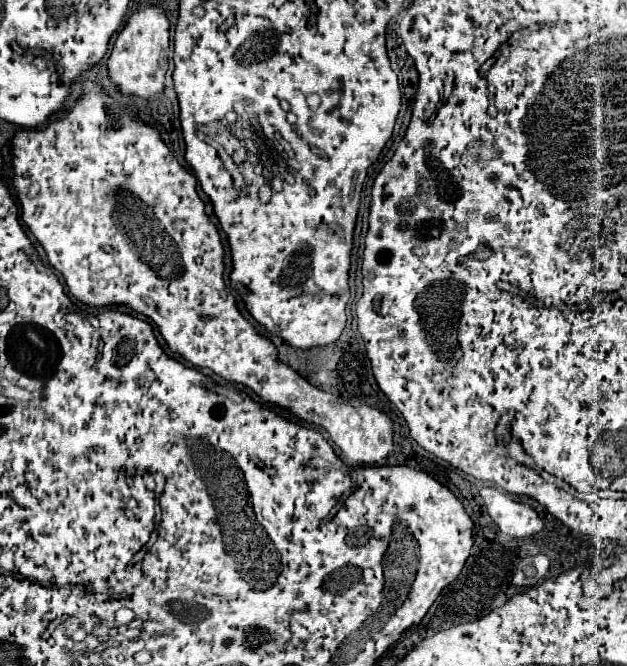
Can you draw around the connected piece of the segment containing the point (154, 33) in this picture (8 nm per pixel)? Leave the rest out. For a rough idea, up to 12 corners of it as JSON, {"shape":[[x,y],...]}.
{"shape":[[141,6],[107,60],[123,96],[163,92],[169,20]]}

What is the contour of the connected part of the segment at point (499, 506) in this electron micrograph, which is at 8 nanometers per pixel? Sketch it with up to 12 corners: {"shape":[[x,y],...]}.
{"shape":[[481,488],[493,522],[507,536],[527,538],[543,528],[531,506],[499,488]]}

